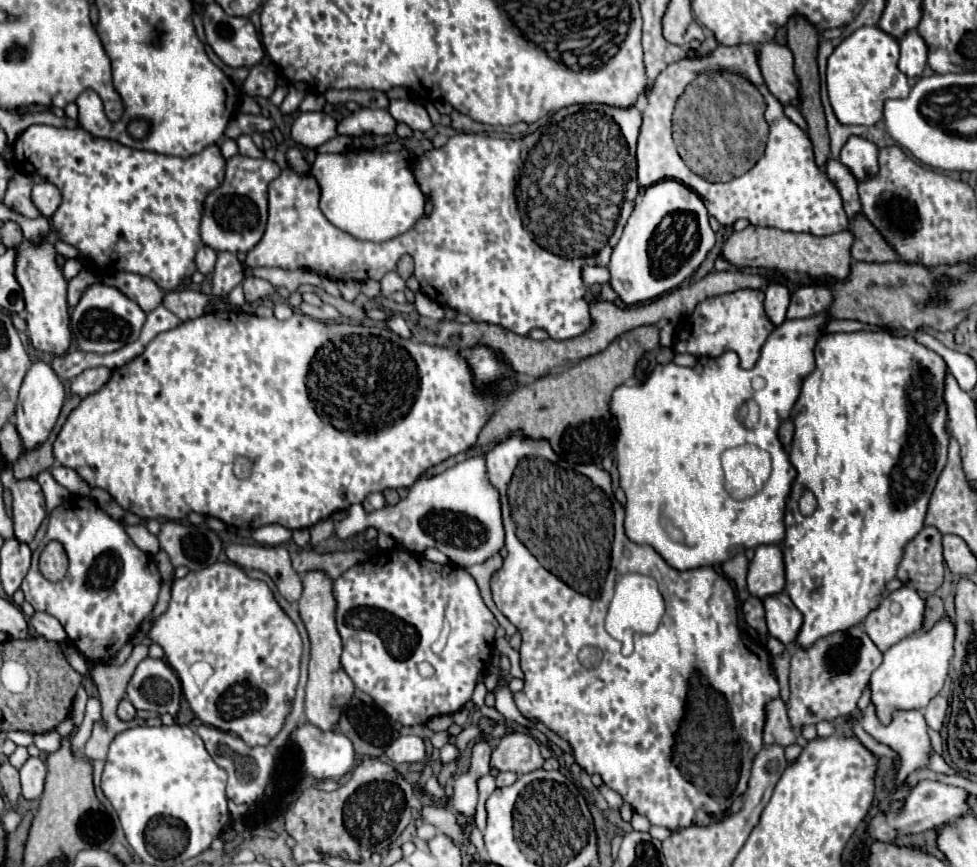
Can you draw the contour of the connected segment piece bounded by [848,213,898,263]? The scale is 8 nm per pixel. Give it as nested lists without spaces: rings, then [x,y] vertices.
[[[854,215],[850,219],[848,231],[854,235],[854,243],[850,247],[850,255],[854,261],[868,261],[868,263],[886,263],[896,261],[898,255],[890,249],[884,237],[870,225],[864,215]]]

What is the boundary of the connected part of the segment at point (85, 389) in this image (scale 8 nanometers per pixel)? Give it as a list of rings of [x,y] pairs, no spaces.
[[[108,367],[86,369],[72,381],[70,389],[72,389],[72,393],[76,393],[76,395],[80,395],[84,399],[86,395],[96,393],[110,379],[110,375],[112,375],[112,371]]]

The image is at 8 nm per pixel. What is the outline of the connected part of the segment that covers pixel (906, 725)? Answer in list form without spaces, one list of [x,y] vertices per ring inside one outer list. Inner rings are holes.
[[[870,703],[870,705],[864,709],[864,721],[862,721],[862,725],[864,725],[864,729],[866,729],[876,741],[880,741],[880,743],[892,747],[892,749],[900,755],[902,765],[900,765],[898,770],[896,783],[891,793],[896,791],[900,783],[904,781],[912,771],[916,771],[916,769],[928,765],[928,757],[930,757],[930,749],[932,749],[932,745],[930,745],[930,737],[928,737],[928,733],[926,733],[928,725],[926,725],[926,721],[924,721],[924,717],[922,717],[920,711],[910,709],[910,711],[894,713],[890,725],[882,725],[882,723],[878,721],[878,715],[874,713],[874,705]]]

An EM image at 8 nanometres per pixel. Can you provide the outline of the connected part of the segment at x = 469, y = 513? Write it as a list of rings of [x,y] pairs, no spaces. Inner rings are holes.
[[[470,457],[432,479],[420,479],[408,491],[408,497],[398,505],[386,505],[380,511],[366,513],[362,505],[352,505],[346,515],[336,523],[336,535],[340,539],[364,533],[368,527],[376,527],[412,553],[422,553],[426,547],[436,547],[448,559],[460,567],[486,561],[490,555],[504,547],[504,527],[500,515],[500,497],[494,485],[486,477],[486,465],[482,457]]]

